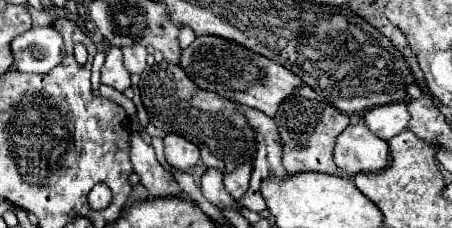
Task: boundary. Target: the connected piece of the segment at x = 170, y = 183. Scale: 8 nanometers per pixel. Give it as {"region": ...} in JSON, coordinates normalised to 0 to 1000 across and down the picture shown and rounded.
{"region":[[[292,588],[288,658],[296,754],[310,772],[310,807],[327,833],[327,868],[389,868],[403,833],[381,763],[372,763],[345,702],[341,649],[319,632],[310,588]]]}

